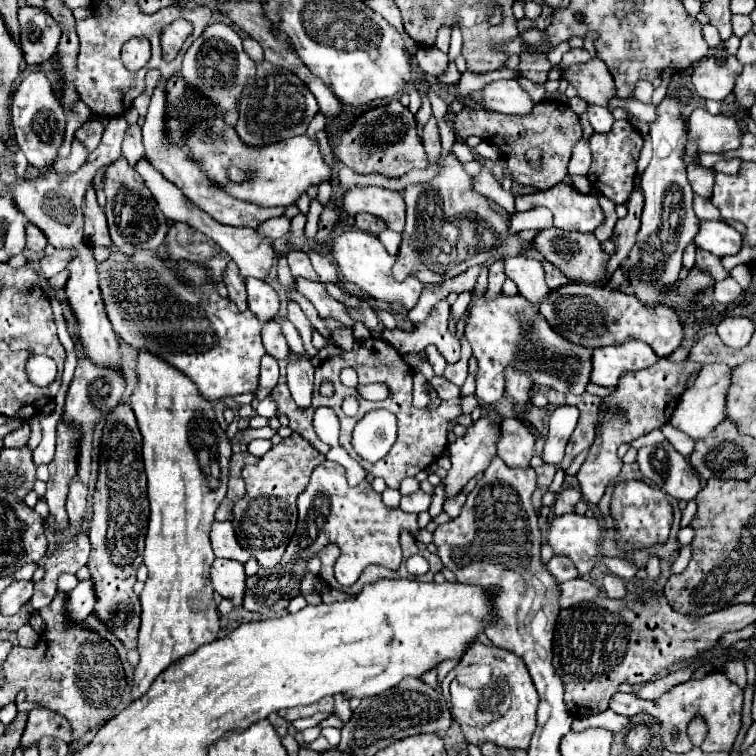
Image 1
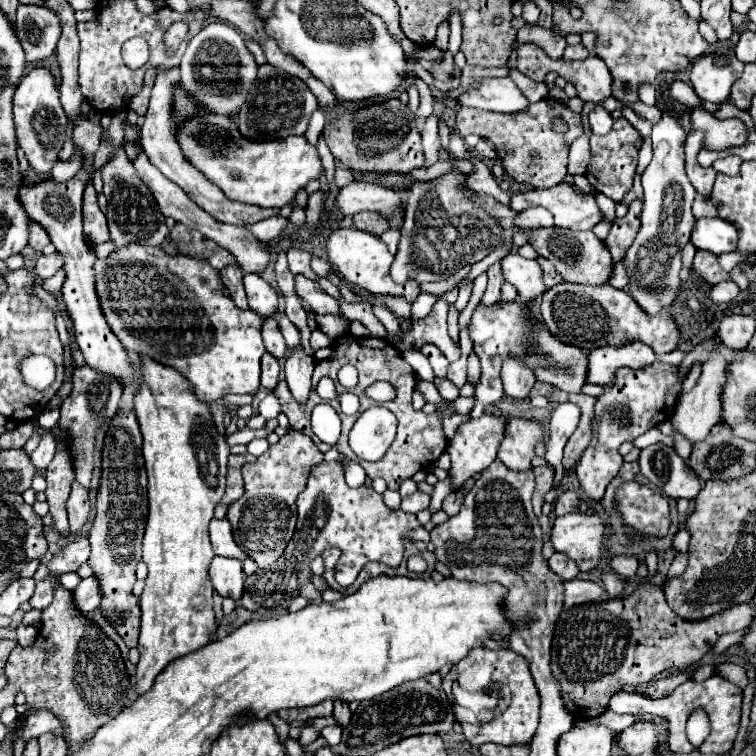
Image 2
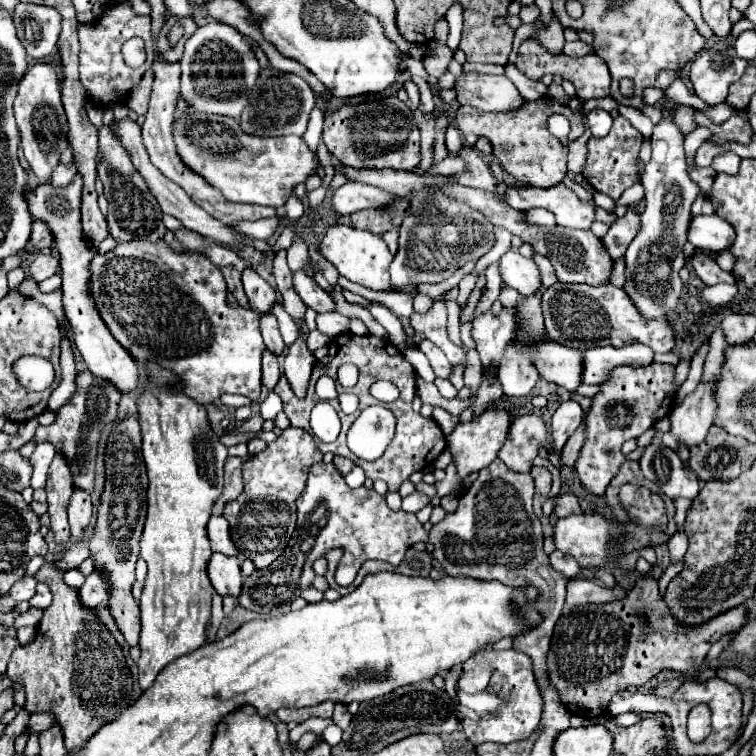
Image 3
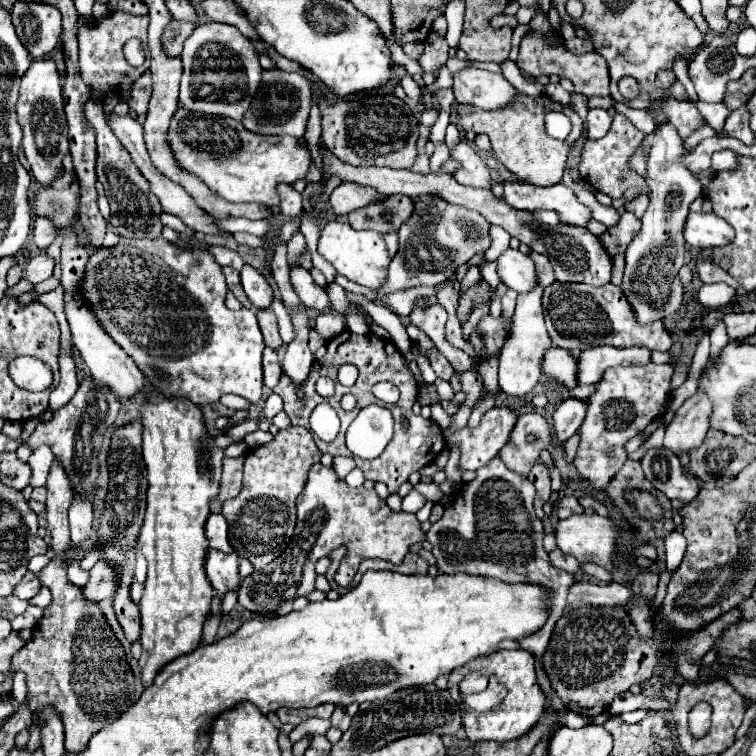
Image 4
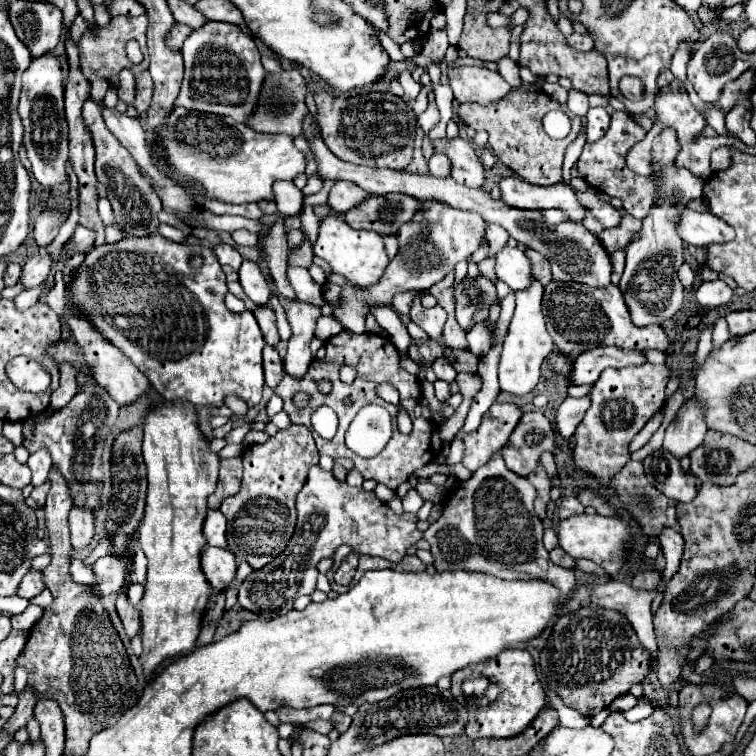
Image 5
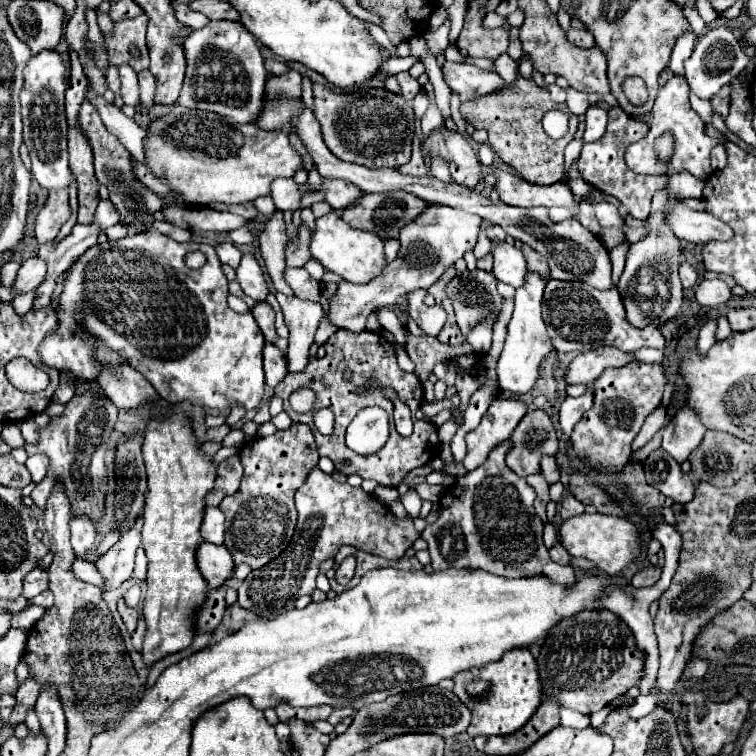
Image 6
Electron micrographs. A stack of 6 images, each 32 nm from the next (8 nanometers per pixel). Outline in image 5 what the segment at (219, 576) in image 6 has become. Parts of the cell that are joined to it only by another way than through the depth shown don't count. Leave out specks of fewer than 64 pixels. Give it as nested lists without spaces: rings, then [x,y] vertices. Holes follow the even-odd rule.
[[[206,546],[202,552],[202,570],[216,592],[230,588],[236,580],[236,556],[232,552],[222,552],[222,548]]]

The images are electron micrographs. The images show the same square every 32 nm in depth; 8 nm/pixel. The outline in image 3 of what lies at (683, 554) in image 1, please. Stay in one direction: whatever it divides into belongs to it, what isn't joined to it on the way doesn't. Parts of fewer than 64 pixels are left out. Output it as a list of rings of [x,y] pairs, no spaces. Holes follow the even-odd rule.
[[[681,560],[677,563],[671,564],[663,573],[662,577],[658,581],[658,586],[660,590],[660,594],[662,597],[664,597],[666,588],[668,586],[668,583],[672,578],[677,576],[683,569],[684,567],[684,560]]]

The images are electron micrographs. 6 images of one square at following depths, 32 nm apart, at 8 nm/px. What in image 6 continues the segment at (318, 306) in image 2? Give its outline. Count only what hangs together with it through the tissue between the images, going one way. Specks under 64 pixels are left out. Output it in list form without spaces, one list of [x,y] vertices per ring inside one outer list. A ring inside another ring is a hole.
[[[286,268],[284,278],[298,298],[312,302],[320,300],[320,284],[306,272],[306,268]]]

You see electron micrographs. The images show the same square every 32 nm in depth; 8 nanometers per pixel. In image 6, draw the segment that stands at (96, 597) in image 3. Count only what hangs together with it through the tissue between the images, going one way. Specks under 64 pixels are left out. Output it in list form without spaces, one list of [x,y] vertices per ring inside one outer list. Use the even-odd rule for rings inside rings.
[[[142,520],[136,522],[136,528],[130,528],[128,532],[122,534],[118,544],[114,544],[102,558],[96,562],[96,570],[102,574],[106,580],[104,592],[118,588],[124,580],[132,578],[134,570],[134,554],[140,546],[140,524]]]

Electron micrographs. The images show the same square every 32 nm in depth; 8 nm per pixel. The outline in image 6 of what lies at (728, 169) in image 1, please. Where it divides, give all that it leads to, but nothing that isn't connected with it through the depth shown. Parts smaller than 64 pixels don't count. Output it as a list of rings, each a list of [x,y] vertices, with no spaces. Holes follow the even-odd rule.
[[[720,144],[720,146],[716,146],[712,150],[712,168],[714,170],[722,170],[726,164],[728,164],[728,160],[726,160],[726,148]]]

